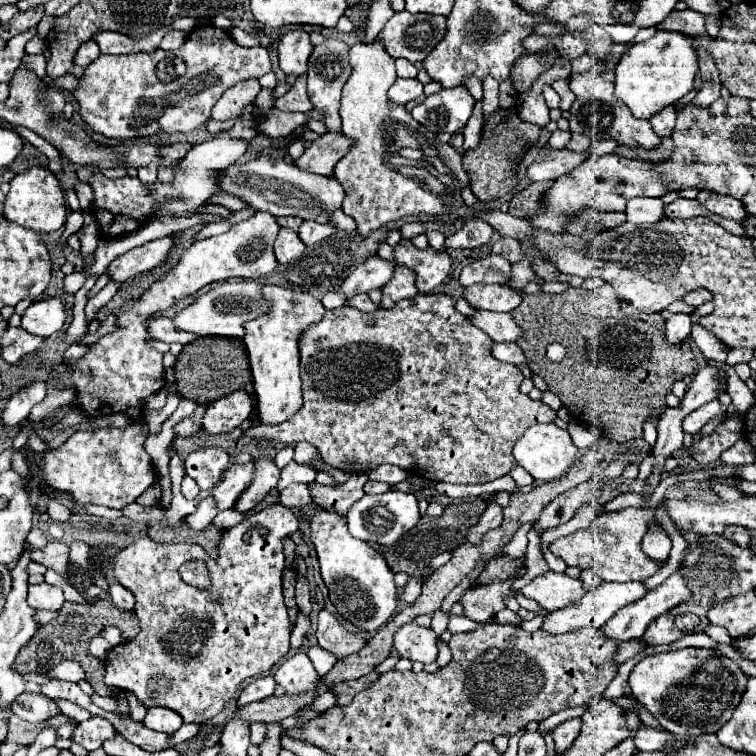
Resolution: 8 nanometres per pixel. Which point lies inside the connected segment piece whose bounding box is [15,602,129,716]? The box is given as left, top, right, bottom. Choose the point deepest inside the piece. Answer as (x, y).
(66, 638)

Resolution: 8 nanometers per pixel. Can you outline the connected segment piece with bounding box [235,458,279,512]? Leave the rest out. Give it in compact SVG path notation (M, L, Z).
M257 458L255 460L255 478L253 484L243 492L243 496L237 500L235 508L241 512L249 512L263 496L273 490L279 482L279 468L275 466L273 460L267 458Z

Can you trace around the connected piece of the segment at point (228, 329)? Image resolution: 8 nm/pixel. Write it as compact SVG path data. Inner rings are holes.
M225 280L215 288L207 290L205 294L197 296L189 306L179 310L173 316L175 326L195 336L227 336L227 338L241 338L243 324L247 320L257 318L259 314L267 312L267 302L261 298L261 284L255 280Z

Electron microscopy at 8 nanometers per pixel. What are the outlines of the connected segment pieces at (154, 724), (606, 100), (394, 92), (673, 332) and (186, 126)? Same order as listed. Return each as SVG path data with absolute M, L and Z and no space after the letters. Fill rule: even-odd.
M149 708L147 716L143 720L143 724L151 730L157 732L165 732L165 734L173 734L181 728L183 720L179 718L179 714L175 710L167 710L167 708Z
M593 70L589 72L581 72L581 74L571 74L569 78L569 86L575 92L575 102L571 106L571 132L585 132L589 134L593 140L603 140L603 138L613 138L619 144L625 146L641 146L641 148L655 148L659 146L659 136L655 134L653 126L649 120L639 120L631 114L631 110L627 110L627 106L623 106L623 102L619 102L613 96L613 82L603 80L603 76L593 74Z
M397 78L397 82L389 88L389 98L399 104L407 104L419 96L423 96L423 84L417 78Z
M671 314L671 318L667 320L667 340L671 344L679 344L683 340L687 340L689 332L691 332L691 316L689 314Z
M197 26L179 50L99 56L85 68L75 98L83 120L109 138L191 132L209 120L211 108L227 88L267 72L271 72L271 60L263 46L245 48L215 26Z

